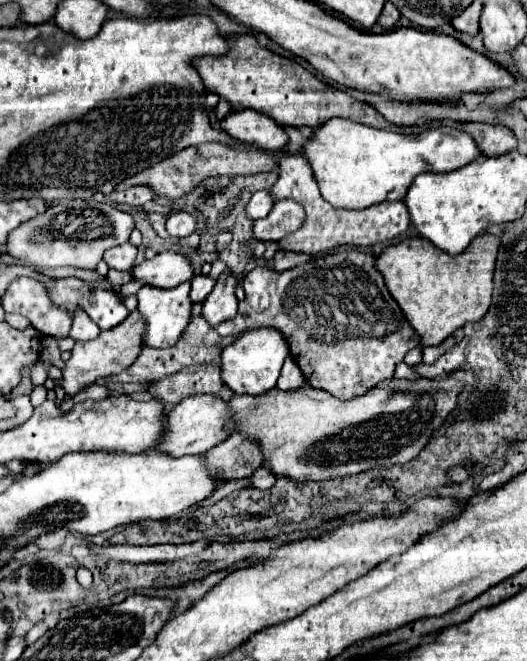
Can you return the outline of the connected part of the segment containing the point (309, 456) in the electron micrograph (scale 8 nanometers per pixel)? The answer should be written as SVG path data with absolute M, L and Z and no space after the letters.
M454 378L440 380L396 380L380 382L376 390L370 390L364 396L352 400L338 400L332 394L316 388L302 388L294 392L282 392L272 388L262 396L232 396L230 404L234 410L234 418L226 424L226 428L234 428L234 432L246 432L252 440L258 440L264 464L276 476L288 476L292 480L330 480L342 478L350 474L358 474L364 470L404 464L418 456L418 452L428 444L434 432L444 424L448 414L456 408L458 394L464 390L464 384Z

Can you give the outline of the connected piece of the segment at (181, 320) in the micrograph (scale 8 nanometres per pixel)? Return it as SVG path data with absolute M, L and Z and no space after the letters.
M184 282L176 288L156 288L156 286L142 286L138 292L138 310L148 322L148 332L144 336L144 344L152 348L170 348L174 346L192 318L192 300L190 300L190 282Z

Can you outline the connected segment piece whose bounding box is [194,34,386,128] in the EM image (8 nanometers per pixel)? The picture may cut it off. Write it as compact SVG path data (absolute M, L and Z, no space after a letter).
M236 36L230 38L230 52L224 56L206 56L200 60L194 60L194 68L202 74L204 86L208 92L216 92L220 98L226 98L234 110L244 110L244 108L252 108L256 112L262 112L266 116L270 116L272 120L276 120L280 126L310 126L316 128L322 122L330 120L330 118L348 118L372 128L384 128L386 122L380 116L378 110L374 110L372 106L354 100L352 96L348 96L342 90L334 90L332 86L324 84L322 80L318 80L314 74L310 74L308 70L304 70L298 62L290 60L290 58L282 58L276 56L274 52L262 48L254 36Z

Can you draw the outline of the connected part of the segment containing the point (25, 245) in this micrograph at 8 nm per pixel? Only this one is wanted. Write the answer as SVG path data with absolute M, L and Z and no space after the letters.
M60 200L44 214L24 222L8 236L6 250L14 258L26 260L36 268L90 268L102 260L108 248L120 246L130 238L134 230L134 218L128 212L118 210L110 204L100 204L96 200Z

